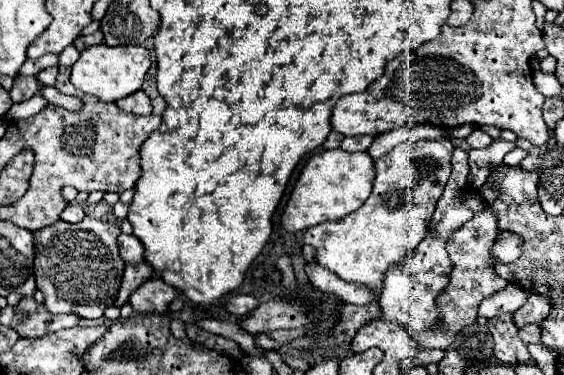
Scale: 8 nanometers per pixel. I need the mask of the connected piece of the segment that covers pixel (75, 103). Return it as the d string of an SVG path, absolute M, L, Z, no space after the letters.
M42 87L40 93L42 93L52 105L68 107L68 109L74 109L74 111L78 111L83 105L80 99L69 95L62 95L56 87Z

